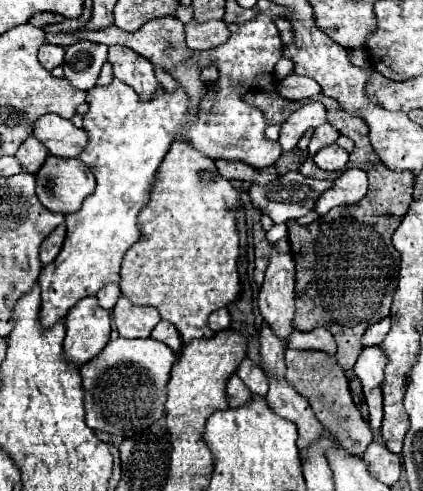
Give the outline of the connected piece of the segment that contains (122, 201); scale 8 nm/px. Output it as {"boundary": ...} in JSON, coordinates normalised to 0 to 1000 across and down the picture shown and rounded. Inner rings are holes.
{"boundary":[[[270,161],[251,177],[203,185],[203,210],[213,214],[199,234],[208,295],[184,324],[222,352],[227,385],[199,405],[189,430],[156,438],[156,491],[147,511],[95,552],[95,658],[104,670],[151,650],[189,609],[227,601],[255,576],[284,576],[288,523],[331,483],[322,458],[326,434],[350,413],[369,344],[435,251],[444,198],[421,177],[411,189],[392,189],[388,181],[369,185],[359,206],[331,210],[307,173]]]}

